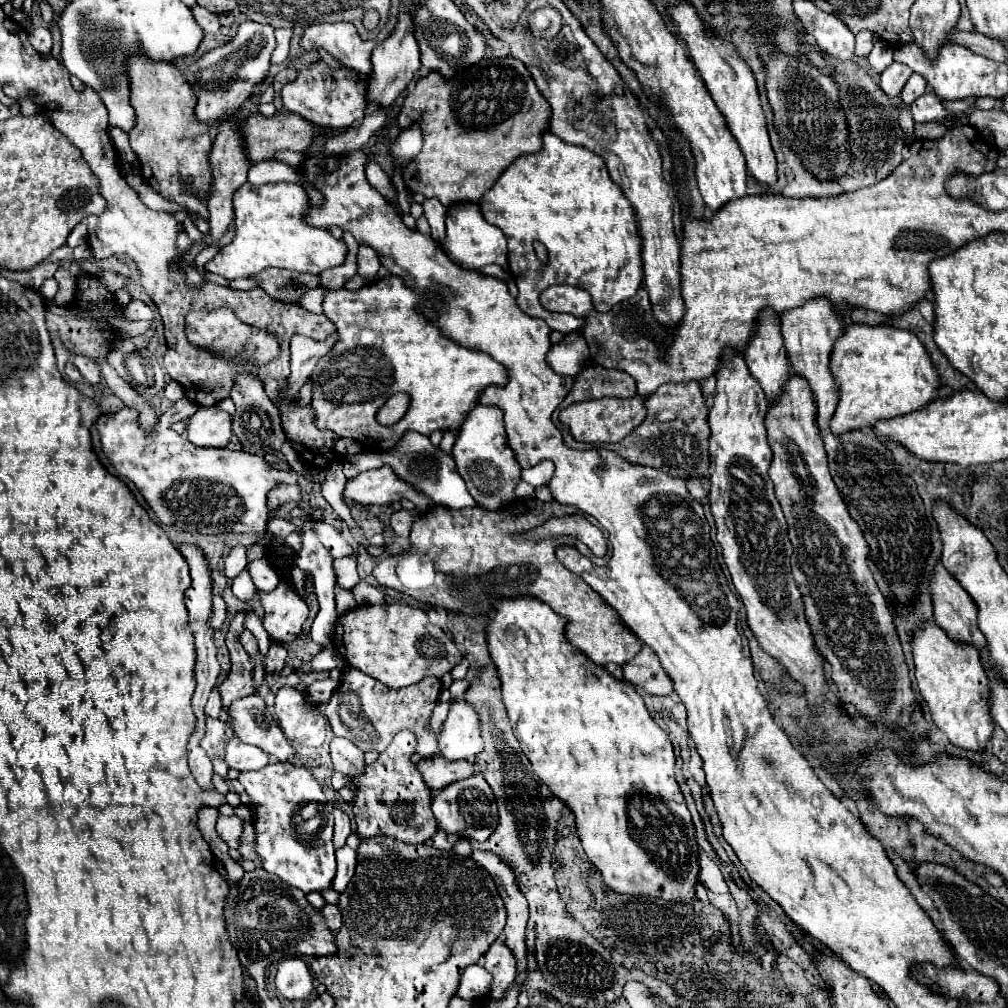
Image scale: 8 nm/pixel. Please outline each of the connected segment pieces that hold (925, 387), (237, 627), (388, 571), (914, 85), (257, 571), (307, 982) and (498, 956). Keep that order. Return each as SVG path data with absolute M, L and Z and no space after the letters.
M849 325L833 347L831 371L841 385L839 405L831 419L833 435L869 429L879 419L909 415L927 407L941 387L937 369L917 335L893 325Z
M237 613L231 617L229 623L229 633L227 633L227 649L231 655L231 671L227 679L217 685L217 691L221 695L223 707L229 707L233 699L241 699L245 695L255 693L255 683L253 683L253 663L243 645L239 643L239 635L243 633L243 613Z
M381 561L381 563L375 567L373 575L375 575L375 579L377 579L381 585L385 585L385 587L393 587L395 591L405 593L405 587L403 587L401 583L395 581L393 571L395 571L395 569L393 569L393 565L389 565L389 561Z
M913 73L913 75L909 77L909 81L905 83L903 91L901 91L901 101L903 101L905 105L911 105L917 97L921 97L921 95L925 93L925 87L927 87L925 79L923 79L921 75Z
M265 559L251 561L249 563L249 575L251 575L257 591L273 591L279 585L277 571Z
M293 957L279 963L275 975L275 987L285 999L295 1001L295 999L305 999L313 993L315 979L309 973L307 963L301 957Z
M499 937L483 955L483 967L493 973L493 989L489 993L489 999L501 999L517 973L517 959L505 945L503 937Z

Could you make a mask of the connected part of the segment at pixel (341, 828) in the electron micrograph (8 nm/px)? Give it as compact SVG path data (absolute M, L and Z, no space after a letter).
M339 807L333 809L333 815L335 815L333 843L335 843L335 847L343 847L343 845L345 845L345 839L347 839L349 833L351 833L351 823L349 823L349 817L347 817Z

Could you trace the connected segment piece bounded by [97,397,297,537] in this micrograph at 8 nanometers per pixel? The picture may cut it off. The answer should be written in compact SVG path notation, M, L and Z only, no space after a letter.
M181 397L177 403L173 403L159 419L159 425L147 433L137 423L137 411L133 409L121 409L117 413L105 413L97 421L97 429L101 433L103 453L109 457L113 467L121 477L127 477L135 483L135 487L141 491L141 495L147 499L149 507L155 511L157 519L165 525L175 525L187 533L205 533L205 535L221 535L221 533L265 533L267 527L267 493L277 483L297 483L297 473L293 471L279 471L271 467L263 457L257 457L253 453L241 450L225 448L197 447L171 431L170 426L178 421L190 418L197 405Z

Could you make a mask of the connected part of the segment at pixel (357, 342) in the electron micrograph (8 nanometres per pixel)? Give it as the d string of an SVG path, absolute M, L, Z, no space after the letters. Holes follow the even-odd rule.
M395 275L359 291L327 291L323 313L335 323L339 343L317 363L311 375L315 383L311 403L319 429L331 429L361 443L365 449L387 451L401 441L405 431L417 431L427 437L439 429L459 431L485 387L507 383L505 365L483 351L461 347L445 337L419 311L423 297L425 293L407 287ZM397 391L411 395L411 407L399 423L383 427L377 423L375 413Z

